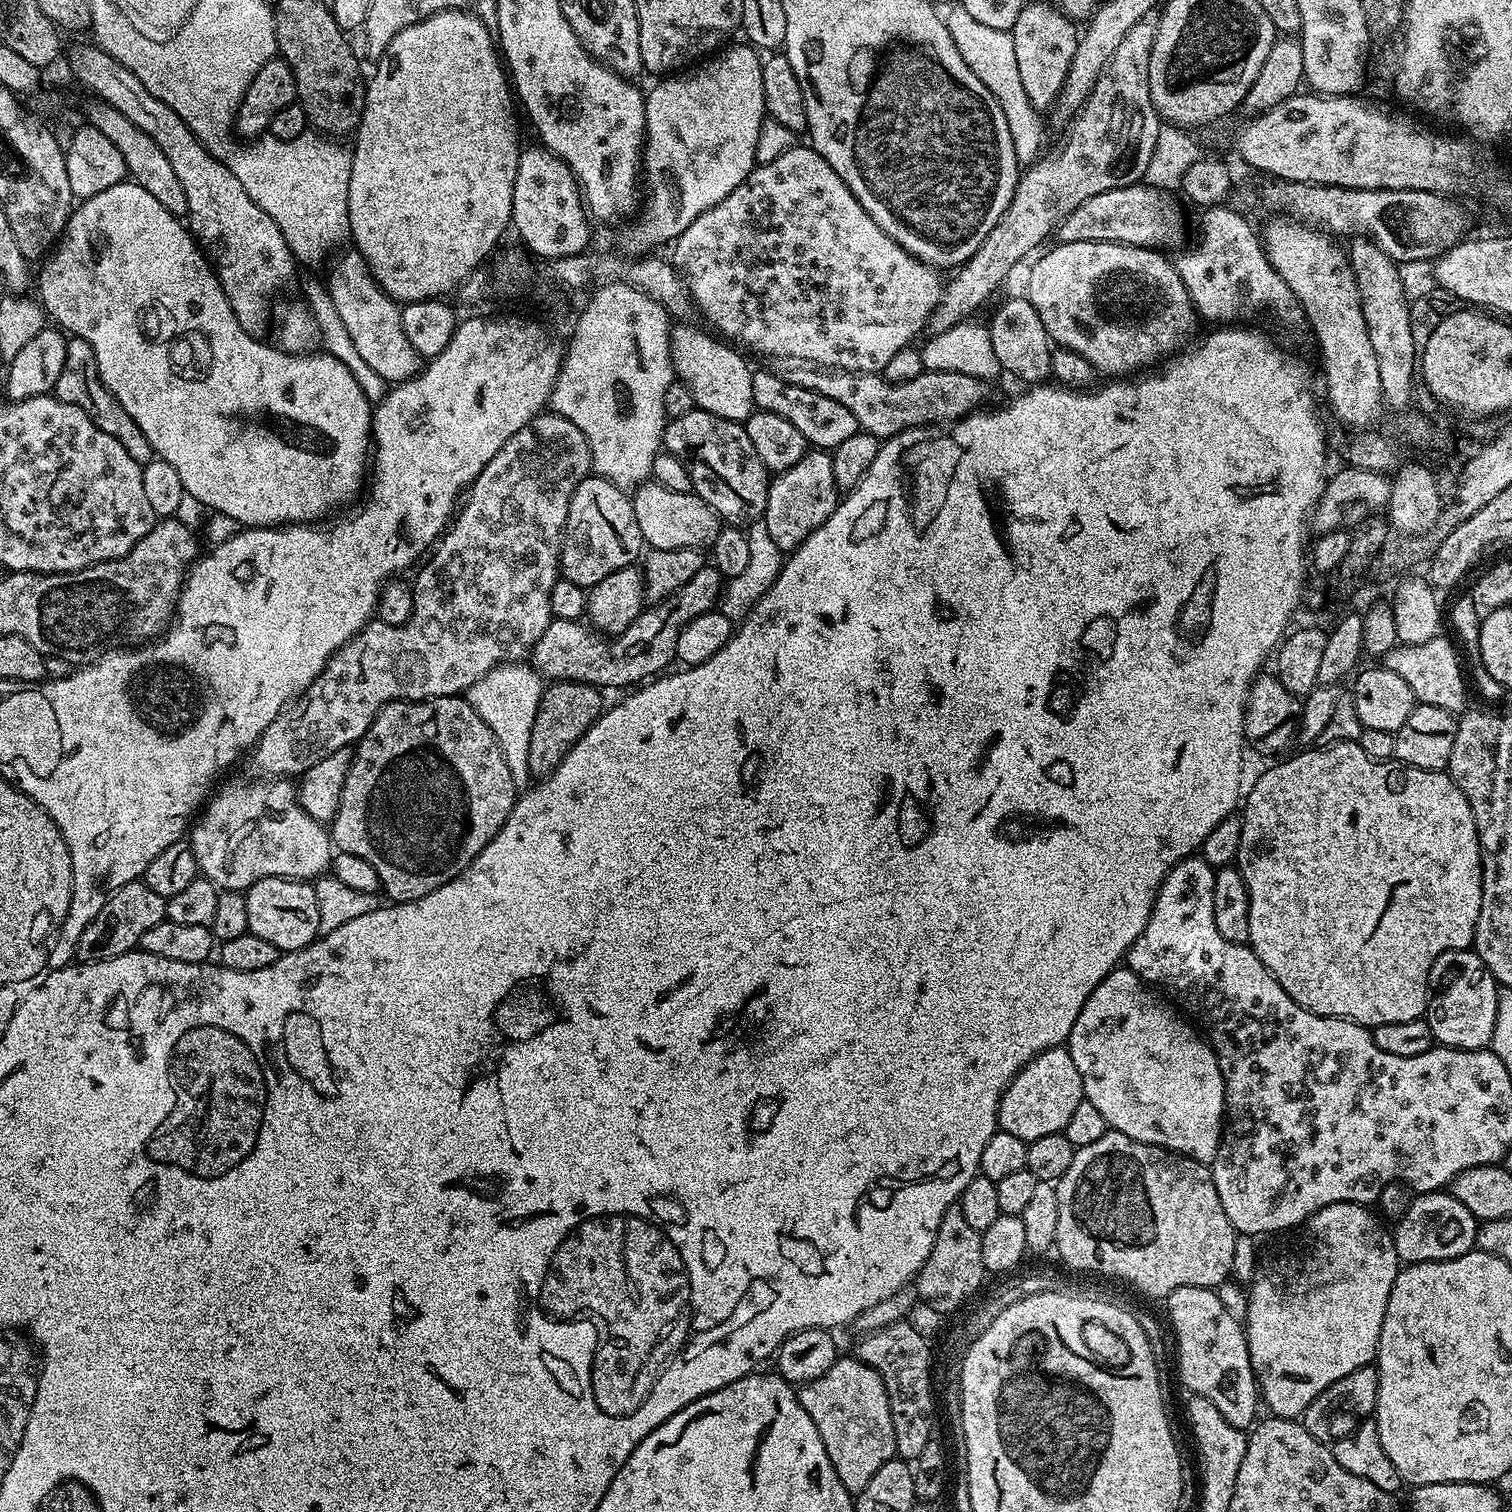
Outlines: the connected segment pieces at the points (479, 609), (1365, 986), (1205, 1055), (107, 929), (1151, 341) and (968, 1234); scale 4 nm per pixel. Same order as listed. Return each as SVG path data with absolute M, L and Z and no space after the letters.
M548 410L533 418L525 428L518 430L518 434L514 434L514 438L510 438L510 442L506 442L506 446L502 446L502 450L498 450L498 454L494 454L494 458L490 458L490 462L486 462L482 474L478 474L476 481L467 489L466 500L468 496L468 502L465 506L463 503L458 515L451 521L450 527L444 535L440 537L431 555L419 565L420 573L417 574L416 580L411 581L412 597L414 598L412 618L402 626L390 626L382 623L379 618L373 619L357 636L353 636L350 643L343 644L330 657L328 665L322 670L322 674L318 674L316 681L302 693L295 703L285 708L278 718L274 718L274 722L270 722L268 729L256 741L254 753L256 752L256 768L260 771L257 773L268 778L299 778L304 775L306 770L318 766L318 762L322 762L322 758L330 758L330 754L334 754L334 750L342 750L360 741L374 722L376 715L390 702L395 700L433 700L443 696L458 696L467 693L468 688L474 686L474 682L481 680L487 672L499 664L523 661L531 653L538 638L542 638L548 623L554 619L550 608L550 592L554 590L554 582L561 579L560 551L564 545L564 527L570 510L570 498L574 494L574 490L591 472L592 451L588 445L588 439L586 434L582 434L582 430L578 430L578 426L574 426L574 422Z
M1342 740L1338 744L1312 746L1307 750L1300 751L1304 752L1298 753L1297 756L1289 755L1287 758L1284 758L1289 758L1289 760L1284 760L1281 764L1276 764L1273 768L1266 769L1253 782L1252 789L1249 792L1247 789L1246 795L1242 800L1242 812L1244 808L1244 814L1242 813L1241 819L1241 845L1238 846L1234 864L1244 876L1244 881L1248 887L1248 897L1250 898L1250 938L1248 939L1248 944L1252 951L1256 953L1256 957L1264 963L1266 970L1270 970L1270 974L1278 982L1278 986L1282 986L1282 990L1286 990L1286 994L1290 994L1290 998L1294 998L1294 1002L1298 1002L1298 1006L1302 1006L1314 1014L1319 1016L1337 1016L1339 1020L1352 1020L1355 1024L1363 1024L1369 1030L1382 1026L1386 1022L1419 1020L1425 1015L1430 999L1428 979L1432 976L1432 967L1437 967L1440 955L1443 952L1467 949L1472 944L1472 939L1476 933L1478 910L1482 906L1482 866L1480 864L1480 839L1478 838L1476 823L1474 822L1474 814L1470 810L1470 802L1466 798L1466 794L1462 794L1462 790L1458 790L1458 786L1453 782L1447 771L1431 772L1430 770L1418 770L1409 764L1401 764L1395 758L1391 760L1375 760L1366 754L1366 750L1362 750L1359 742Z
M1117 966L1113 972L1106 974L1106 978L1102 978L1102 982L1098 982L1098 986L1094 986L1094 994L1090 994L1090 998L1086 998L1086 1006L1082 1006L1082 1014L1078 1014L1078 1018L1074 1022L1074 1030L1070 1030L1066 1041L1068 1053L1070 1058L1074 1058L1074 1066L1078 1066L1078 1074L1082 1078L1082 1086L1084 1087L1084 1099L1094 1102L1094 1107L1101 1112L1102 1118L1106 1118L1111 1131L1126 1134L1138 1142L1157 1144L1163 1148L1169 1148L1172 1152L1181 1152L1183 1156L1189 1156L1198 1162L1211 1165L1220 1149L1220 1138L1224 1134L1226 1123L1224 1079L1222 1078L1222 1070L1218 1066L1218 1058L1207 1039L1175 1007L1172 1009L1164 996L1155 996L1151 991L1155 992L1127 966Z
M143 879L131 880L112 895L106 902L106 906L102 906L102 910L98 910L94 922L90 922L90 926L86 926L86 930L82 930L82 938L78 938L76 943L75 959L86 964L93 964L110 958L118 958L122 954L133 951L139 945L142 934L146 934L146 930L154 930L154 926L164 923L167 905L168 901L162 898L162 894L150 890L150 886L144 883Z
M1110 242L1057 243L1055 247L1050 249L1029 270L1028 292L1026 291L1026 299L1032 303L1034 310L1038 310L1038 318L1042 318L1042 326L1046 326L1049 341L1053 345L1069 348L1078 354L1082 354L1082 358L1086 358L1086 362L1090 362L1096 367L1097 373L1104 375L1105 372L1105 377L1124 378L1129 374L1136 374L1141 370L1151 369L1157 362L1163 361L1165 358L1173 355L1177 350L1183 349L1189 343L1188 335L1196 328L1198 313L1195 305L1192 304L1192 299L1182 282L1182 278L1178 274L1175 263L1171 259L1167 260L1163 256L1165 254L1163 251L1154 248L1139 248L1133 244L1111 244Z
M959 1203L951 1204L942 1214L942 1226L938 1226L938 1238L934 1238L934 1250L920 1267L914 1289L936 1312L956 1312L986 1279L982 1266L982 1238L974 1226L968 1225Z

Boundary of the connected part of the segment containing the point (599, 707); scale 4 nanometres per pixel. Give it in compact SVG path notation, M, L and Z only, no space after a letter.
M553 680L545 687L538 702L538 714L534 714L534 730L530 730L530 766L533 777L543 778L566 758L566 754L576 745L578 738L590 730L592 723L605 711L605 693L592 684L577 680Z

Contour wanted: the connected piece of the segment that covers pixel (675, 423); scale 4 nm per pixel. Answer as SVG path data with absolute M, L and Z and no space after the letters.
M693 410L673 416L665 423L662 444L686 466L692 479L692 491L715 510L721 521L747 526L763 517L770 473L762 458L758 458L741 421Z

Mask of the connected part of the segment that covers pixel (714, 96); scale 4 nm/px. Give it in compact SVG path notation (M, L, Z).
M744 42L727 48L689 67L683 74L657 79L660 81L652 89L647 89L644 98L646 126L642 149L642 188L648 193L645 196L643 193L644 209L637 214L636 221L620 232L619 251L629 257L639 258L653 250L660 250L664 243L675 242L682 230L698 218L698 214L718 206L718 202L722 202L734 186L741 184L757 165L754 146L758 144L758 130L766 119L762 56L755 47Z

